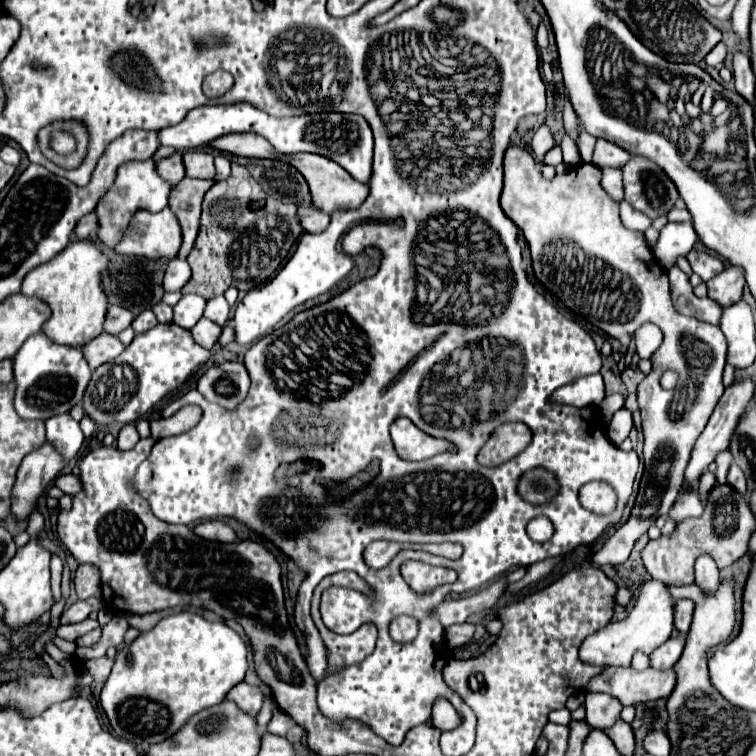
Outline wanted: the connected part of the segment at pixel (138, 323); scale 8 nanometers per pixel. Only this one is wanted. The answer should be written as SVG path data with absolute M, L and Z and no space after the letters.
M144 310L142 314L138 314L138 316L134 318L132 328L134 328L134 332L136 332L136 334L142 334L142 332L146 332L146 330L154 328L156 324L158 324L158 320L156 320L154 312L152 312L152 310Z

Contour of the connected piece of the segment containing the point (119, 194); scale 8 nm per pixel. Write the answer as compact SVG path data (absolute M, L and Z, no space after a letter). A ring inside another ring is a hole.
M134 160L134 162L122 164L116 172L116 180L114 180L112 188L108 188L108 192L104 192L104 196L100 198L100 204L94 210L94 214L98 218L98 238L100 238L100 242L108 248L114 248L122 240L124 230L128 228L132 216L138 210L160 212L162 208L166 208L170 188L172 186L158 176L152 160L142 160L142 162Z

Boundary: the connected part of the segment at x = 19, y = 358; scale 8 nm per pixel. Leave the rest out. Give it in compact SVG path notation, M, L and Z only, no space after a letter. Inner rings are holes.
M38 332L30 336L14 356L14 408L24 420L48 420L56 414L66 414L72 406L80 404L90 376L92 370L80 348L54 344L44 336L44 332Z

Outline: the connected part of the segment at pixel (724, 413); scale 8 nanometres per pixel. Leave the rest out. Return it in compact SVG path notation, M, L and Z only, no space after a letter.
M742 380L742 382L734 382L732 386L728 386L714 410L714 416L710 418L708 426L704 428L704 432L700 434L700 438L696 440L694 444L694 450L692 450L692 456L690 456L690 462L688 462L688 468L684 472L684 488L688 488L688 484L696 484L698 478L702 476L702 472L714 462L716 454L726 450L728 448L728 442L730 442L730 436L732 436L732 430L734 426L738 424L742 412L746 410L746 404L750 404L752 400L752 394L754 394L754 382L752 380Z

